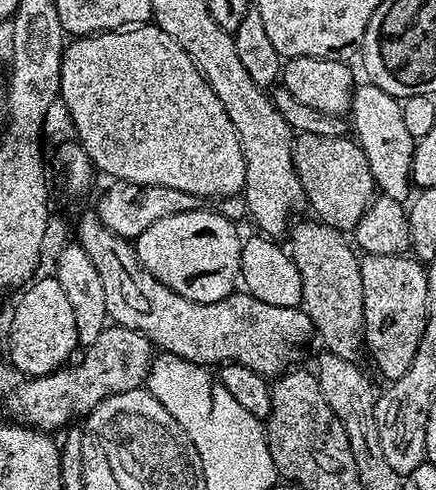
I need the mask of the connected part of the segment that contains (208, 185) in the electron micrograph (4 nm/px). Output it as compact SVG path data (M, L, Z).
M152 22L120 32L70 39L61 59L59 100L65 103L77 131L76 139L93 159L94 169L113 176L109 178L114 181L171 186L171 190L185 190L202 198L235 196L245 187L243 150L223 102L215 98L215 90L211 90L187 50Z

